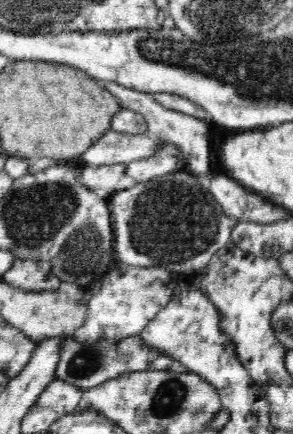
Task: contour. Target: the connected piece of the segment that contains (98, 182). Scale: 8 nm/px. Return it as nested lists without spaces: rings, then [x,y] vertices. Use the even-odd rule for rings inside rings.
[[[78,164],[78,178],[87,189],[99,198],[109,200],[115,191],[116,184],[125,174],[126,164],[103,165],[91,167]]]

